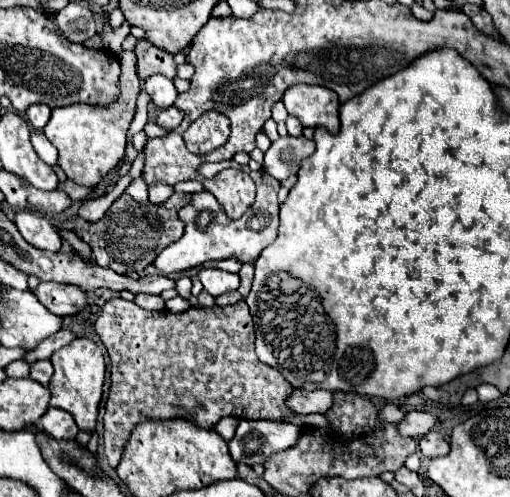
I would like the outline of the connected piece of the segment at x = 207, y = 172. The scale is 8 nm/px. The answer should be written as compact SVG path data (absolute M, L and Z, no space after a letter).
M233 159L225 160L217 163L203 163L199 167L199 175L201 175L203 179L209 179L209 177L215 177L217 173L225 169L229 169L232 167L235 167L235 169L237 169L237 167L239 166L241 165L237 165L237 163Z

